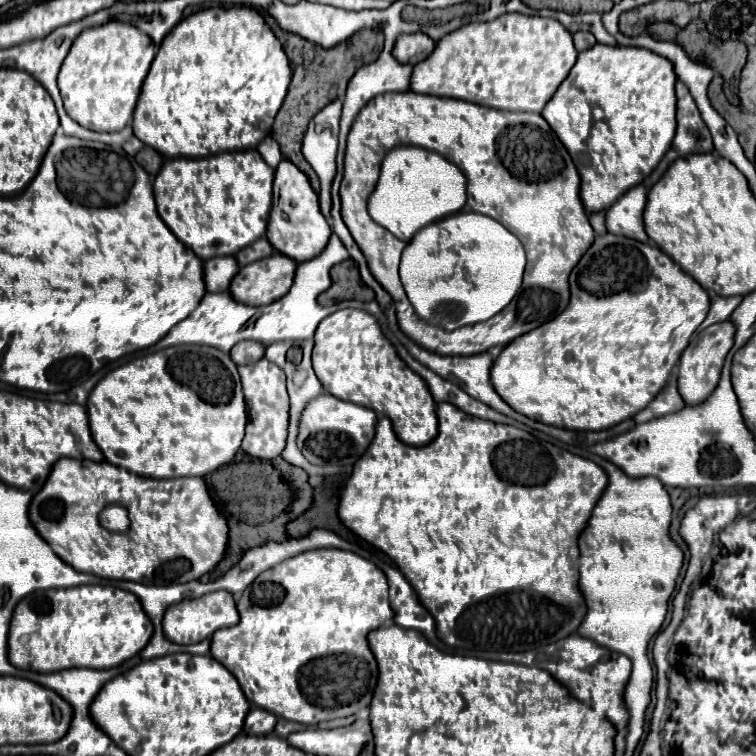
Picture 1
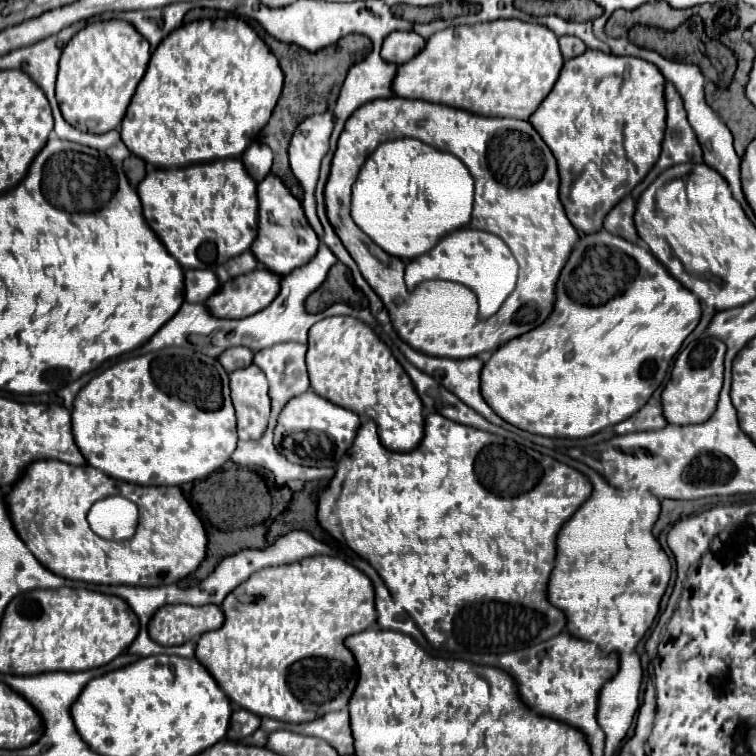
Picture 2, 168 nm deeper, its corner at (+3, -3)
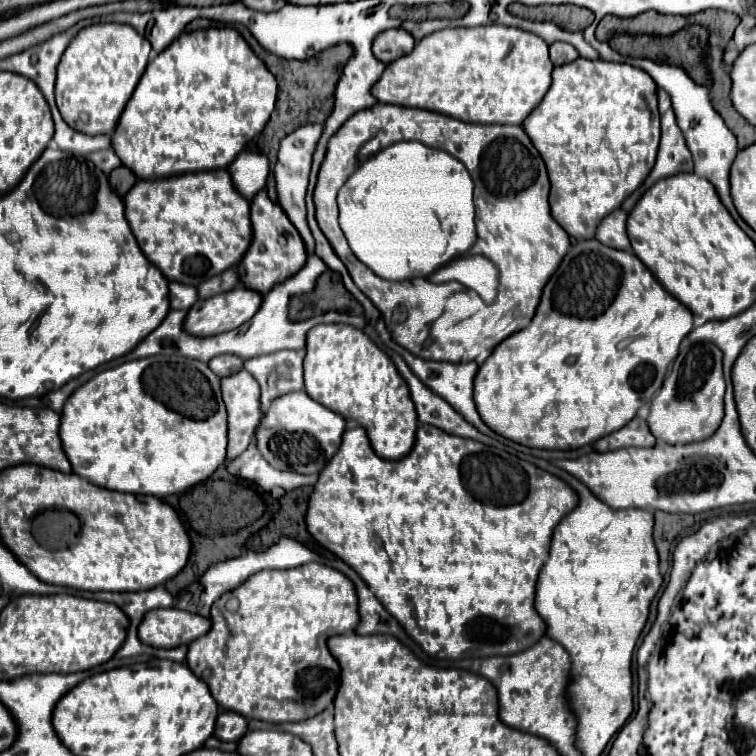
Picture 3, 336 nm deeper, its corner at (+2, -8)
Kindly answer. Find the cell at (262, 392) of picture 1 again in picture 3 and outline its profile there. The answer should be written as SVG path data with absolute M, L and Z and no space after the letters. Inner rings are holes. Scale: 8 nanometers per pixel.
M240 369L238 373L230 375L230 377L222 377L222 399L228 411L228 453L226 459L232 461L236 459L240 453L246 451L246 447L250 445L252 437L254 437L254 427L258 427L260 419L262 419L262 411L260 411L260 387L256 383L256 379Z

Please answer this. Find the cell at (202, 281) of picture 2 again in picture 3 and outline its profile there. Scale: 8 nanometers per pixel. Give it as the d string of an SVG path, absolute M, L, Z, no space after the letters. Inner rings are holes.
M170 283L168 289L170 289L170 307L172 309L188 311L194 305L194 301L198 299L196 287L182 287L180 283Z

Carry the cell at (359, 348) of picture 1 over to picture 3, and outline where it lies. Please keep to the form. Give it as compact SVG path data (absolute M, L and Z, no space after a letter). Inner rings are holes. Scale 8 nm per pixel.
M334 323L316 325L308 331L304 391L320 405L360 423L368 433L372 449L376 447L382 459L402 459L414 445L418 419L410 391L406 391L406 383L394 371L394 363L356 327Z

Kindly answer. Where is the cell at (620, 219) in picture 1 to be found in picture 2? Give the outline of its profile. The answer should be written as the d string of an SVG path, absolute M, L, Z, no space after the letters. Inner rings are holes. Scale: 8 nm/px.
M627 196L623 198L609 214L607 214L607 224L605 228L611 232L611 234L617 234L633 244L639 244L641 246L641 238L635 230L635 222L633 222L633 214L635 214L635 198L633 196Z

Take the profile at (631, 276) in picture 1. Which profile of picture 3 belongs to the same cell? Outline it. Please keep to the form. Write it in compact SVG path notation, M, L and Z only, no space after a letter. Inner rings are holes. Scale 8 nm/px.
M596 239L578 241L574 247L568 249L568 253L562 259L562 263L558 265L556 273L544 285L538 309L534 313L534 319L530 319L530 323L526 327L522 327L520 331L516 331L514 335L504 339L498 347L494 347L490 357L480 365L480 369L476 373L476 379L474 379L476 409L482 417L482 421L492 431L496 431L498 435L502 435L506 439L512 439L520 445L538 447L538 449L576 449L576 447L584 447L584 445L600 439L600 437L606 437L606 435L618 431L620 427L624 427L636 415L636 411L648 399L652 399L652 395L662 387L668 365L678 355L680 341L690 333L692 321L694 321L694 315L690 315L690 311L686 311L686 307L682 307L682 303L678 303L678 299L674 299L672 295L666 295L666 291L662 291L662 285L656 283L656 279L650 275L650 271L646 271L646 267L642 267L642 261L636 259L634 253L610 249L602 243L598 243Z

